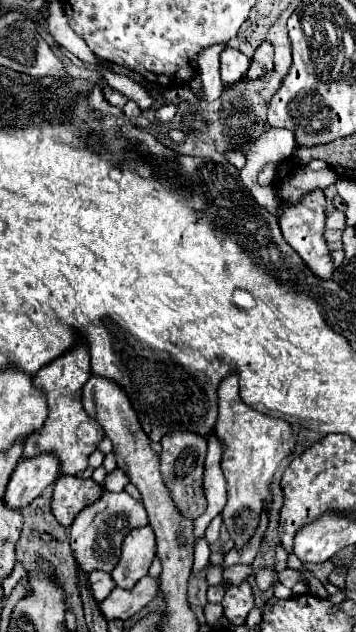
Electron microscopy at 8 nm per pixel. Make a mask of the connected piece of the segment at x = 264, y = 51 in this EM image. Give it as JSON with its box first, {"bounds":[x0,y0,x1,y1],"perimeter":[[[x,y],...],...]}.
{"bounds":[247,41,273,79],"perimeter":[[[263,41],[251,59],[247,79],[259,79],[263,73],[271,69],[273,69],[273,45],[269,41]]]}

